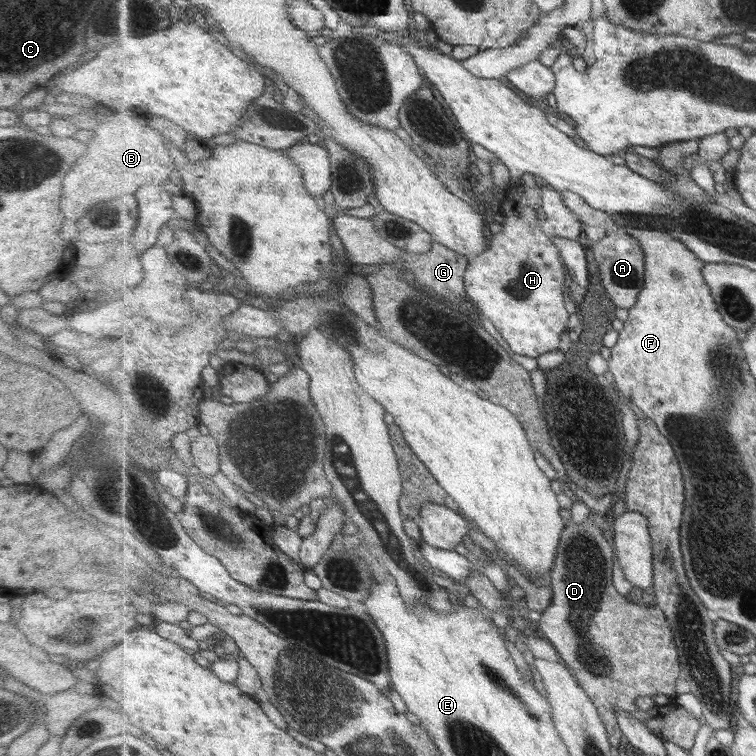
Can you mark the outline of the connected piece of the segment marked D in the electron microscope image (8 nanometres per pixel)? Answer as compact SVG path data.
M563 509L561 514L567 528L550 573L554 598L551 606L542 612L540 629L597 705L613 747L619 749L625 737L615 713L615 708L621 708L664 741L673 740L681 748L691 750L700 727L694 715L673 704L654 704L646 711L635 704L639 696L653 698L664 694L673 699L678 695L678 679L683 676L681 656L665 612L651 603L640 608L619 594L613 584L614 545L605 540L596 517L577 525L571 519L571 509Z

